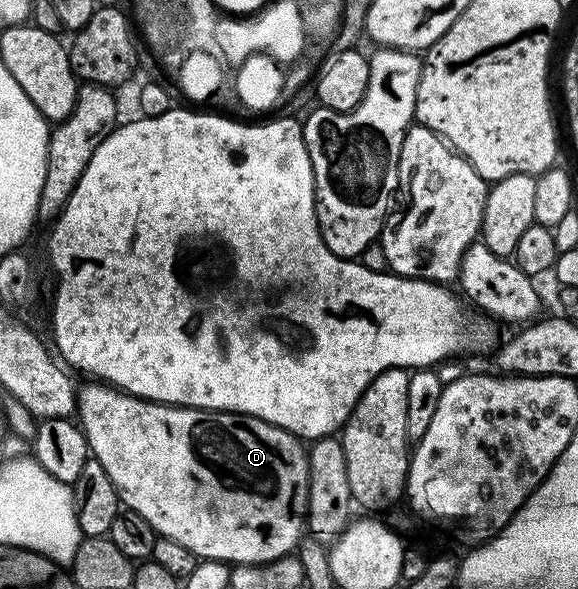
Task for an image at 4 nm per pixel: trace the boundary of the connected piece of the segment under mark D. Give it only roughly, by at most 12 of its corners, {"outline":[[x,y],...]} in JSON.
{"outline":[[102,381],[89,454],[161,538],[263,562],[304,447],[232,411]]}

